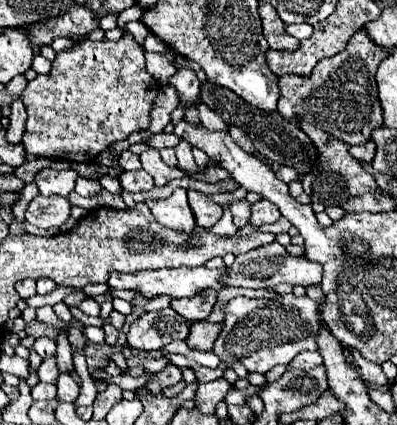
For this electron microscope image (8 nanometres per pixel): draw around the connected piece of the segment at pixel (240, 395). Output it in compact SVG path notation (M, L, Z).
M250 386L248 390L236 390L236 388L232 388L232 390L226 394L226 400L224 400L224 402L226 402L226 404L236 404L236 406L240 406L246 396L256 394L256 392L258 392L258 388L254 388L254 386Z

